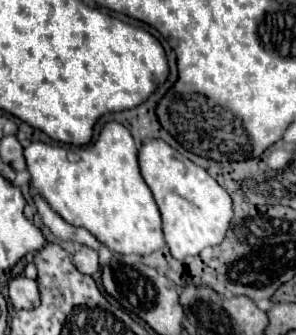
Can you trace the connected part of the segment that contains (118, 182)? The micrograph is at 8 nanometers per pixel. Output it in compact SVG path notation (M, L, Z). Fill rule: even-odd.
M108 122L92 146L52 146L32 142L24 148L24 160L32 176L32 188L66 222L84 226L104 246L120 254L150 254L164 246L162 220L154 196L140 176L138 148L120 122Z

